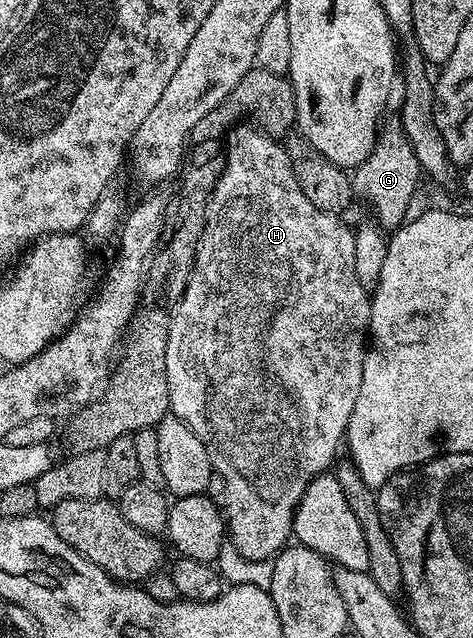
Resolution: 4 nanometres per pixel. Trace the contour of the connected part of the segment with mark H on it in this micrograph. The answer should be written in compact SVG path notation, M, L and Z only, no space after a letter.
M236 124L230 130L229 141L232 141L232 145L228 149L226 146L223 171L207 201L207 214L203 220L203 230L199 236L195 262L187 286L169 309L165 375L169 383L170 412L184 421L193 435L201 439L201 443L205 443L212 470L219 473L221 479L225 479L225 533L229 544L245 559L271 561L292 536L295 508L303 500L305 487L318 473L328 472L332 468L336 460L335 452L344 444L349 415L353 411L353 403L357 403L361 387L363 355L371 324L371 299L368 290L357 279L357 271L353 271L355 234L352 226L347 226L342 221L342 216L313 207L313 203L305 199L305 191L297 187L286 148L276 138L268 137L250 124L243 124Z

